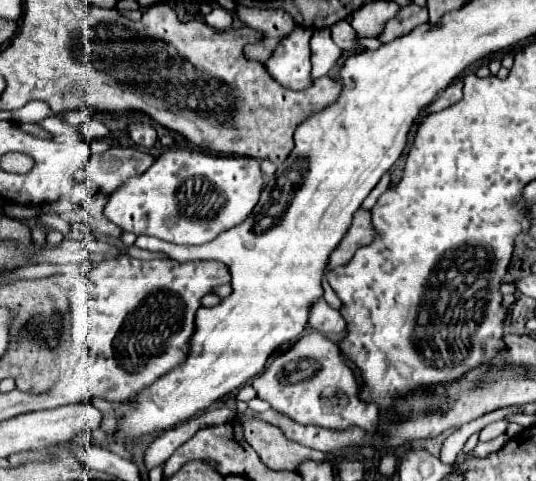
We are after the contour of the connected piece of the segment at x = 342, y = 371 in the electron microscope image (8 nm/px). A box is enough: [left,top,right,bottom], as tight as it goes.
[253,332,379,432]

